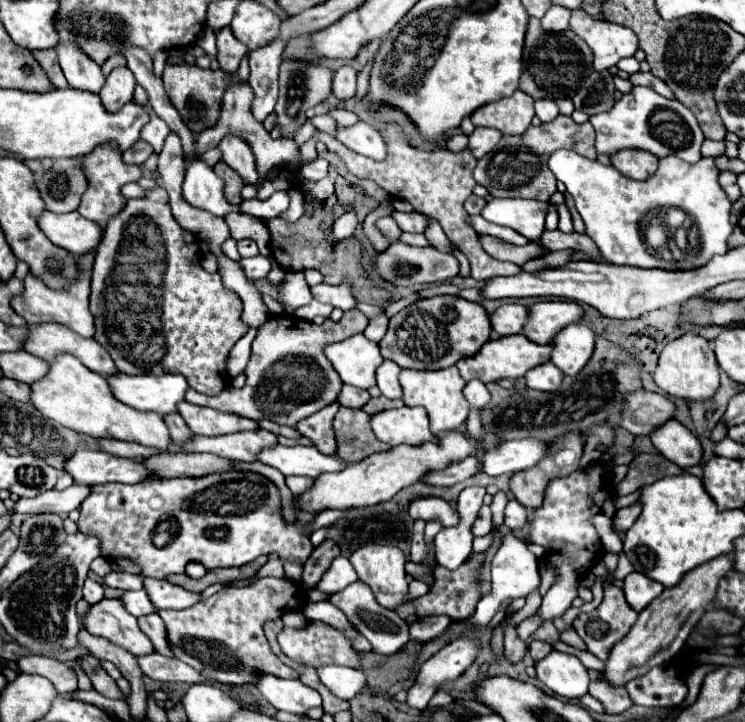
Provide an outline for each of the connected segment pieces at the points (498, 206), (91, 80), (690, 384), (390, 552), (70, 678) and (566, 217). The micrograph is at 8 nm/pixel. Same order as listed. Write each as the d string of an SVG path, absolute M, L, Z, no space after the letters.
M492 198L482 208L482 216L498 226L506 226L528 238L530 242L538 240L544 232L544 218L548 212L546 202L538 200L504 200L504 198Z
M64 42L56 48L60 68L70 84L70 88L80 88L88 92L100 92L104 84L104 74L100 66L86 54L76 42Z
M688 332L678 340L668 342L660 354L658 368L654 370L654 382L672 398L682 398L692 402L710 400L720 388L720 368L712 352L712 342L704 340L694 332Z
M366 544L350 556L350 562L358 578L370 586L384 608L394 610L404 602L408 582L404 572L406 558L400 548L390 544Z
M28 656L28 658L18 660L18 666L26 674L38 674L38 676L48 678L58 690L58 694L68 694L68 692L72 694L78 688L78 676L76 672L72 672L74 668L70 668L64 662L58 662L52 658L48 660L42 656Z
M558 206L558 214L560 214L560 222L558 222L558 230L562 232L574 232L572 228L572 216L570 216L570 210L566 206Z

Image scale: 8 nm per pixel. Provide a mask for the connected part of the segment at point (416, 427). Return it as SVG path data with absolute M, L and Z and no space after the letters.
M402 406L398 410L384 410L380 414L370 416L372 430L378 440L390 446L420 446L424 442L434 442L438 436L430 432L428 414L420 406Z

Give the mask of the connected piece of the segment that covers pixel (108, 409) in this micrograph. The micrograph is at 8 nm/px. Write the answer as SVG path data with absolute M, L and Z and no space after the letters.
M58 354L54 356L54 360L48 362L48 366L48 374L30 384L30 402L42 416L56 420L64 428L88 434L92 438L116 438L126 442L148 444L158 450L168 448L168 444L172 442L160 414L140 412L128 408L126 404L120 404L108 392L108 382L104 380L104 376L88 370L84 364L80 364L80 360L72 358L70 354Z

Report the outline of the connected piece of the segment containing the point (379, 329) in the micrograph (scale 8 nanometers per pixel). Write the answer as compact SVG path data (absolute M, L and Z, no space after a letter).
M358 304L356 308L362 310L366 316L370 316L370 324L364 330L364 336L372 342L380 342L388 328L388 318L386 318L384 310L380 306L372 306L372 304Z

